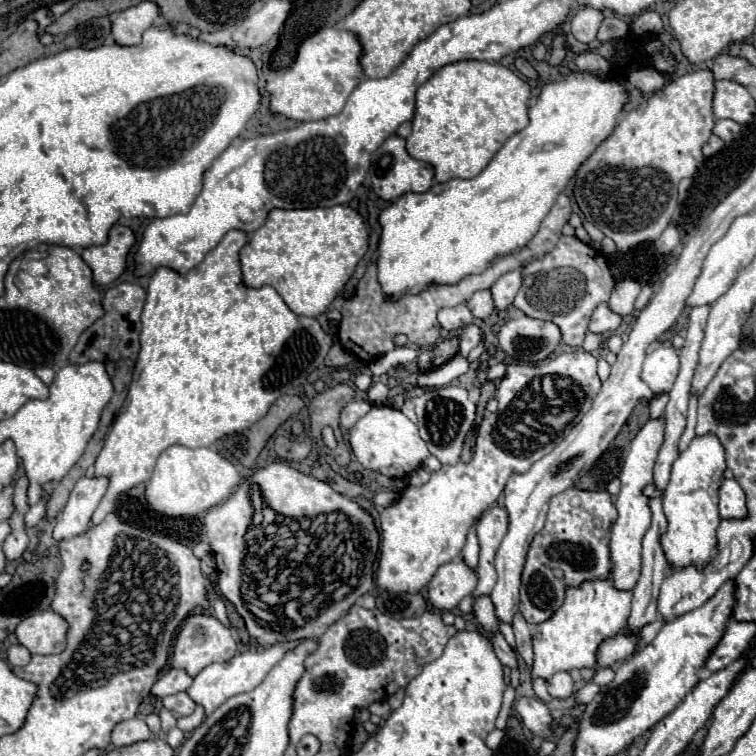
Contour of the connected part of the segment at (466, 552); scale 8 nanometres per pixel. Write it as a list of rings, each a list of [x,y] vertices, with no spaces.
[[[471,526],[471,530],[467,532],[467,544],[463,548],[463,560],[467,562],[467,566],[477,570],[477,564],[479,564],[479,540],[477,540],[477,534],[475,534],[475,526]]]

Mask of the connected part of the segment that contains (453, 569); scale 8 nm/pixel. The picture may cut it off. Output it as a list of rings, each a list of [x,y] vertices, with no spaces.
[[[463,560],[443,564],[427,586],[427,602],[435,610],[453,610],[457,604],[473,594],[477,574],[465,566]]]

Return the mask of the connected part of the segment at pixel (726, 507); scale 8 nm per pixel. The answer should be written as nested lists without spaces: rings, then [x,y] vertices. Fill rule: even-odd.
[[[725,480],[719,490],[719,514],[723,520],[747,518],[745,494],[743,494],[743,488],[735,480]]]

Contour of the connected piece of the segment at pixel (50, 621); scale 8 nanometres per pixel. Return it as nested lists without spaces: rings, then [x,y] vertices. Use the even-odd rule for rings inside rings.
[[[41,610],[25,618],[15,636],[31,654],[61,654],[67,646],[67,620],[53,610]]]

